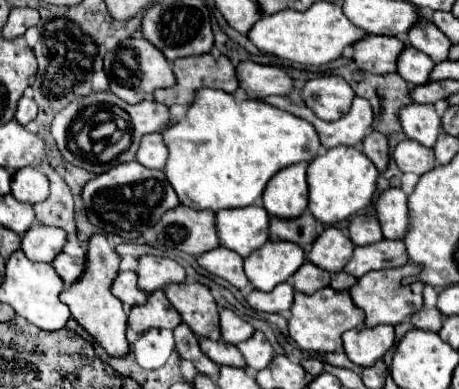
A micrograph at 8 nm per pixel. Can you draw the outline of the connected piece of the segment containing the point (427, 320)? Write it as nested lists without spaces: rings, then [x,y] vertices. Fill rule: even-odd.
[[[423,307],[415,315],[411,315],[411,325],[417,327],[417,329],[425,329],[425,331],[437,333],[441,329],[441,325],[443,325],[443,315],[435,307],[433,309]]]

